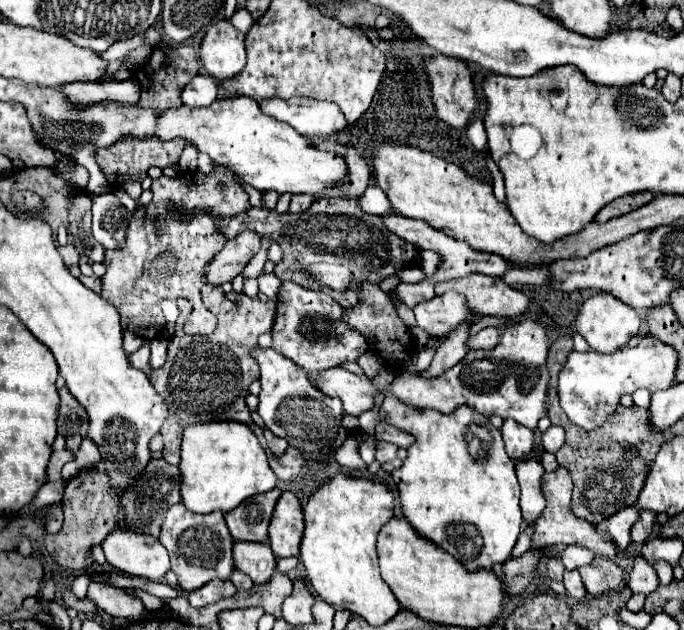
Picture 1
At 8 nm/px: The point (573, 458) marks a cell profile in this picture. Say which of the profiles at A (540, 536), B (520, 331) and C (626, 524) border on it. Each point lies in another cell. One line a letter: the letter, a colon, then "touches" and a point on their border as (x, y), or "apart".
A: touches (570, 497)
B: touches (549, 378)
C: touches (615, 512)

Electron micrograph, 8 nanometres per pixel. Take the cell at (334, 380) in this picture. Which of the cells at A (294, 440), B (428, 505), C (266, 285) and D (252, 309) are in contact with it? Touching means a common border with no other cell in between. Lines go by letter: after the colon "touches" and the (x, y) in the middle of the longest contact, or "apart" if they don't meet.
A: touches (331, 396)
B: touches (377, 387)
C: apart
D: apart

